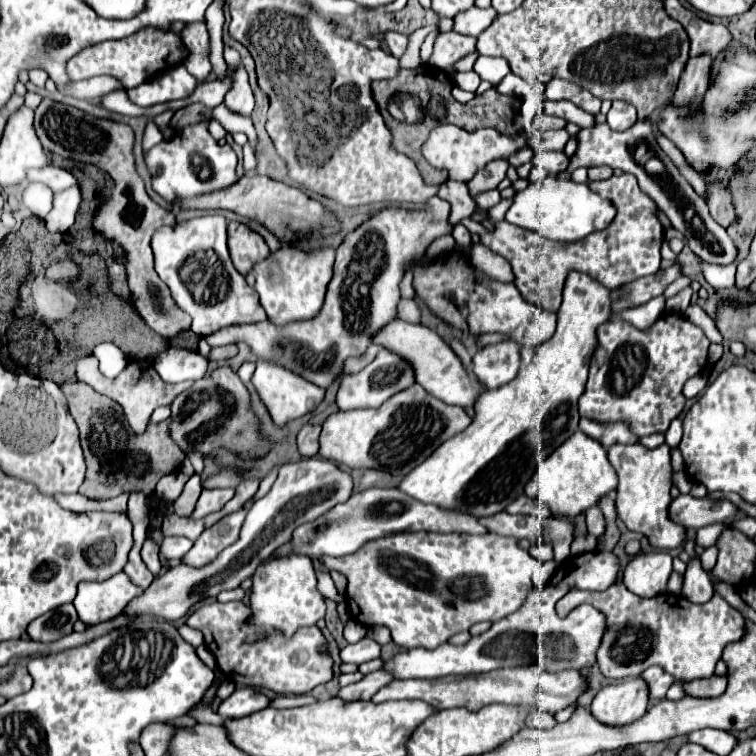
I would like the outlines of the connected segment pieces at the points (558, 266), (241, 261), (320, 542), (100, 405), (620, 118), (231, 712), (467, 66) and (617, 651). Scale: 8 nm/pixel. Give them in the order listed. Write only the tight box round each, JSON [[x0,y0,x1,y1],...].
[[473,174,663,312],[227,222,269,276],[273,488,483,558],[63,382,185,500],[607,102,637,130],[219,688,271,718],[453,52,479,72],[556,580,745,680]]

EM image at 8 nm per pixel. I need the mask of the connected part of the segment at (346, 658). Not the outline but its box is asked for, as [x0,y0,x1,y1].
[341,638,381,664]

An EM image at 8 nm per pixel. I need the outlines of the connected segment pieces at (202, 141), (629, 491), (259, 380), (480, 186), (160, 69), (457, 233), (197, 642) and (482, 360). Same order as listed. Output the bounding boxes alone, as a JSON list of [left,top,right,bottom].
[[145,122,237,200],[607,444,685,550],[251,360,325,428],[467,158,509,192],[67,28,189,90],[452,223,471,247],[179,624,203,646],[473,342,519,390]]

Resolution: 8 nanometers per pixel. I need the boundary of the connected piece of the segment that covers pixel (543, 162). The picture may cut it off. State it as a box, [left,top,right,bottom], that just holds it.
[533,152,569,174]

